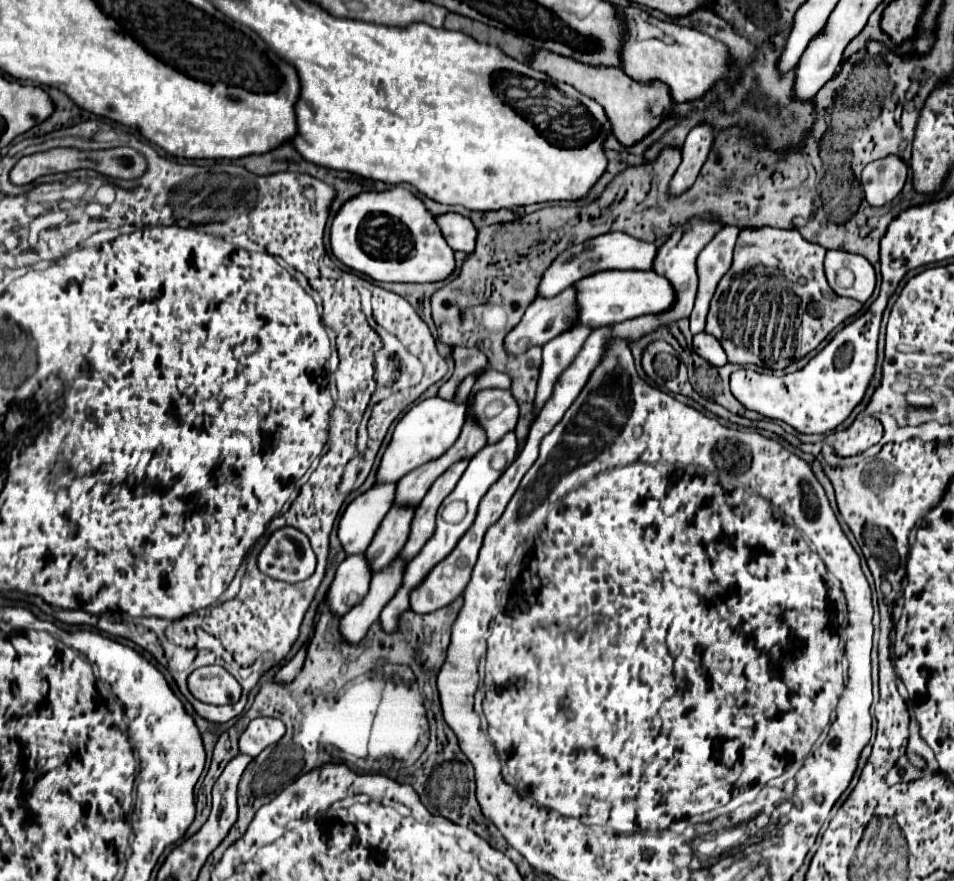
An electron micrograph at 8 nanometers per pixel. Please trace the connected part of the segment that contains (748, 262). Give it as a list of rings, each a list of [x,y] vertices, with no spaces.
[[[741,230],[733,266],[713,296],[705,332],[713,334],[733,364],[757,364],[783,370],[815,350],[833,328],[855,316],[863,306],[839,298],[827,284],[825,248],[809,244],[795,230]]]

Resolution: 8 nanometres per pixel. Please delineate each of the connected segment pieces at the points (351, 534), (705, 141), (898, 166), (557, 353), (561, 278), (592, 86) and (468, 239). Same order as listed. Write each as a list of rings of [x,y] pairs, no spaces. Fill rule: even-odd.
[[[381,482],[359,494],[339,520],[339,540],[347,554],[359,554],[371,544],[381,520],[393,506],[397,482]]]
[[[701,124],[701,126],[695,126],[689,132],[689,136],[685,140],[685,146],[681,150],[683,162],[681,162],[679,170],[675,172],[673,180],[669,182],[669,194],[671,196],[679,196],[679,194],[683,194],[685,190],[689,190],[693,186],[703,162],[707,160],[711,144],[713,144],[711,126]]]
[[[881,158],[871,162],[863,170],[865,200],[871,206],[883,206],[891,202],[903,188],[907,178],[907,166],[899,158]]]
[[[573,326],[573,330],[555,336],[543,346],[543,366],[541,366],[539,386],[537,386],[535,412],[541,410],[545,398],[549,398],[549,394],[553,392],[553,382],[557,382],[557,374],[561,374],[561,370],[565,370],[565,366],[573,362],[577,350],[581,350],[589,334],[591,334],[589,326]]]
[[[609,232],[605,236],[591,238],[583,244],[571,246],[569,250],[565,250],[565,254],[561,254],[561,258],[557,258],[557,262],[553,262],[553,266],[549,266],[549,270],[543,274],[539,296],[551,298],[553,294],[559,294],[567,286],[579,282],[581,278],[603,270],[653,270],[655,254],[657,246],[631,238],[625,232]]]
[[[541,50],[535,52],[531,66],[539,72],[545,72],[553,80],[567,82],[567,84],[575,86],[579,92],[597,100],[605,108],[605,112],[613,124],[613,134],[617,136],[617,140],[623,146],[633,146],[633,144],[641,142],[665,118],[671,116],[673,100],[671,100],[669,86],[665,86],[663,82],[641,84],[641,82],[635,82],[633,78],[629,78],[621,68],[581,66],[579,62],[573,62],[573,58],[561,58],[559,54],[549,54],[549,52],[541,52]]]
[[[401,186],[385,192],[363,192],[351,198],[337,212],[331,226],[333,254],[347,268],[377,282],[443,282],[455,270],[453,250],[473,254],[475,240],[477,228],[469,218],[461,214],[443,214],[437,216],[435,222],[435,216],[425,208],[421,198]]]

